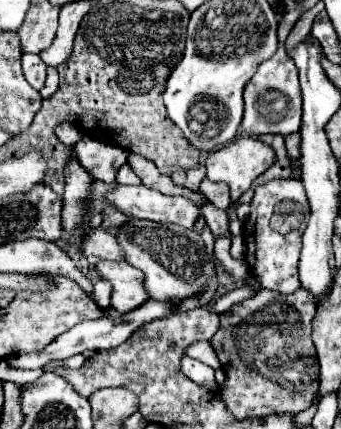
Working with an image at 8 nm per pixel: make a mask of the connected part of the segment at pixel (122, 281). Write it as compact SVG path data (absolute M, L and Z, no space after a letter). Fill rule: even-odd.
M99 261L95 271L103 281L113 285L111 309L117 313L129 313L149 299L147 293L143 293L143 273L139 273L139 269L131 269L125 261Z

